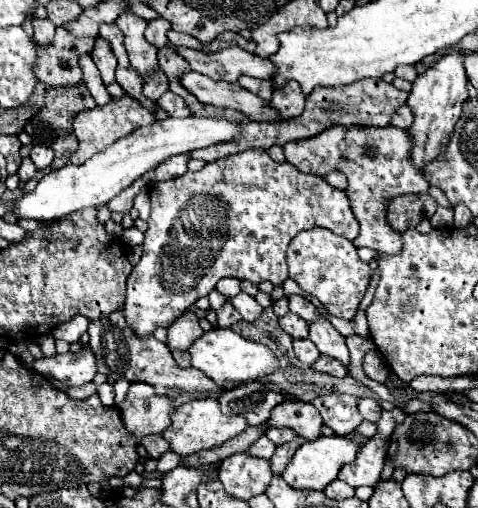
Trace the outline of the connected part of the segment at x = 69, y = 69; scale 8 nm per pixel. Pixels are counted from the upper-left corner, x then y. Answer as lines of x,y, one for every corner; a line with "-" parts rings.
57,28
57,34
49,44
35,44
37,64
33,66
33,74
37,76
37,80
49,86
83,82
77,60
83,54
91,54
93,42
93,38
75,38
73,34
65,32
65,28

